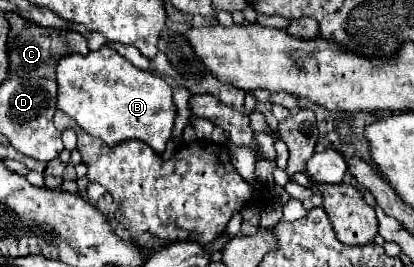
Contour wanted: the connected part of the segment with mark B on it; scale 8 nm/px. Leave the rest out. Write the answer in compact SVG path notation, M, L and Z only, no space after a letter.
M103 45L101 49L91 51L85 57L83 55L63 57L57 65L57 83L59 83L57 109L73 117L77 125L81 125L81 129L85 129L89 135L103 139L107 145L117 145L127 139L139 139L149 147L153 147L153 151L159 155L165 151L165 145L171 139L177 107L173 103L173 89L159 75L137 69L115 49Z

